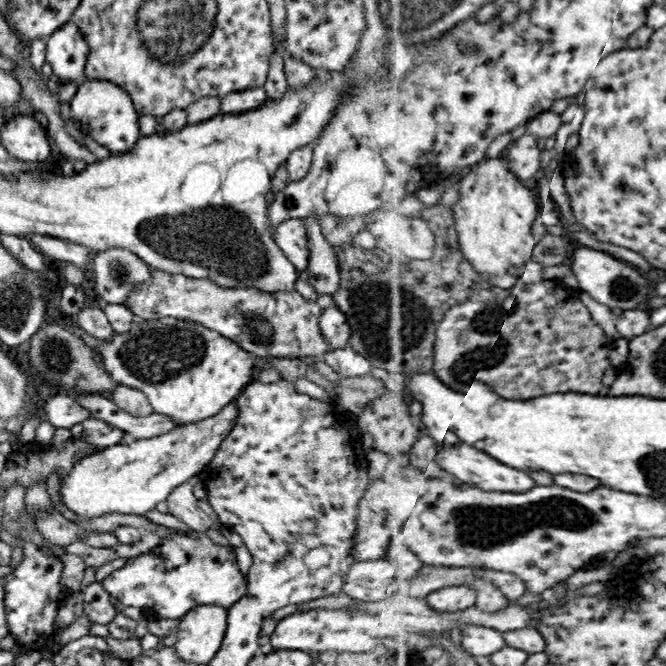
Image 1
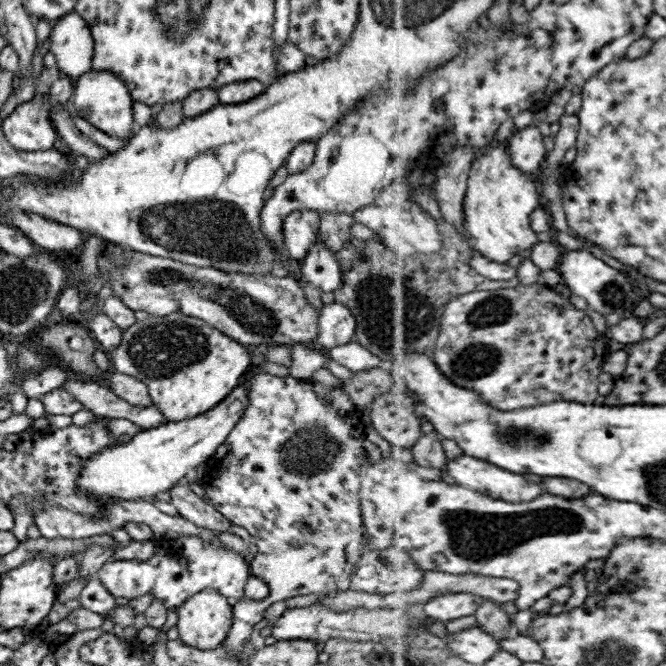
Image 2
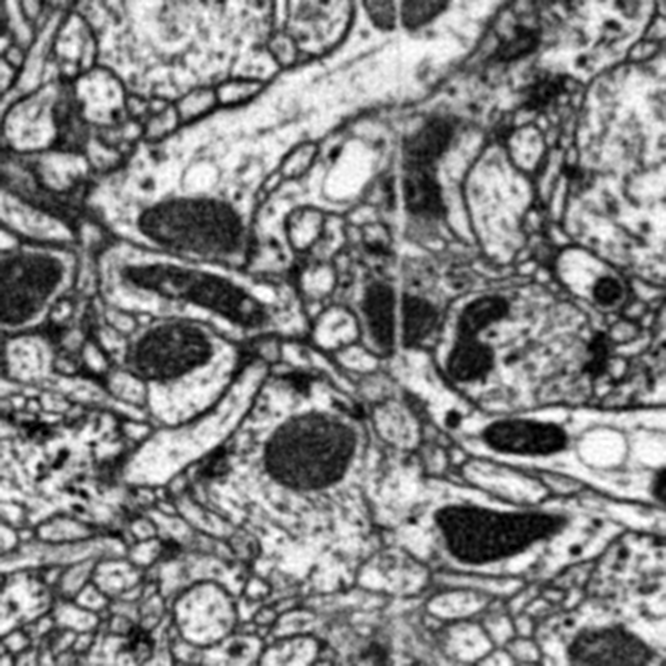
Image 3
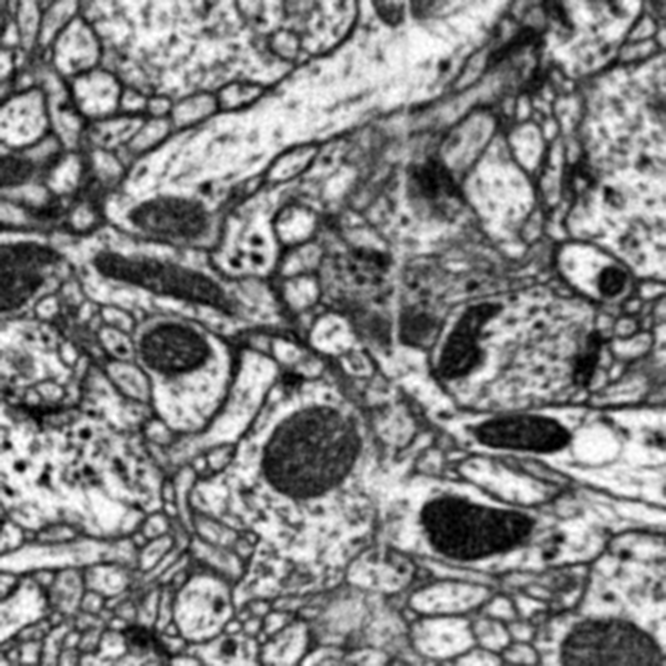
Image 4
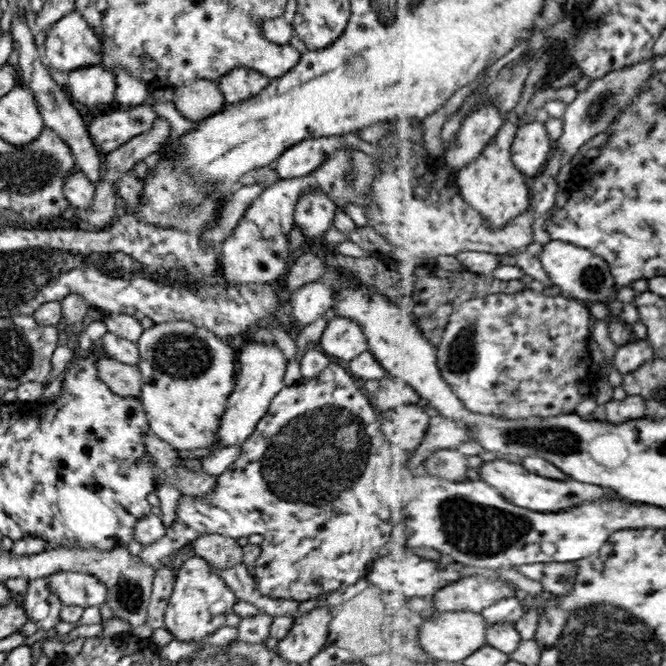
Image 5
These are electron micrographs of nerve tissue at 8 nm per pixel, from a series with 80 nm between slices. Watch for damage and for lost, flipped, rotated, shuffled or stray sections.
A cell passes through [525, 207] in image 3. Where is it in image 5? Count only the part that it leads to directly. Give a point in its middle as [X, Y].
[490, 182]

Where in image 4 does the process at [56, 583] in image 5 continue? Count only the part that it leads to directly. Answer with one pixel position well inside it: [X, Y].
[106, 580]

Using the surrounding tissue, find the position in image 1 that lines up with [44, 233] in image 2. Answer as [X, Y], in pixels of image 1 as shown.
[41, 241]

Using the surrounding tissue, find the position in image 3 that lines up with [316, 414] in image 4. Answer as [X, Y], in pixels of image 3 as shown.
[313, 412]

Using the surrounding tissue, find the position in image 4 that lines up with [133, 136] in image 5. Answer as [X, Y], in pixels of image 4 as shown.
[128, 139]

